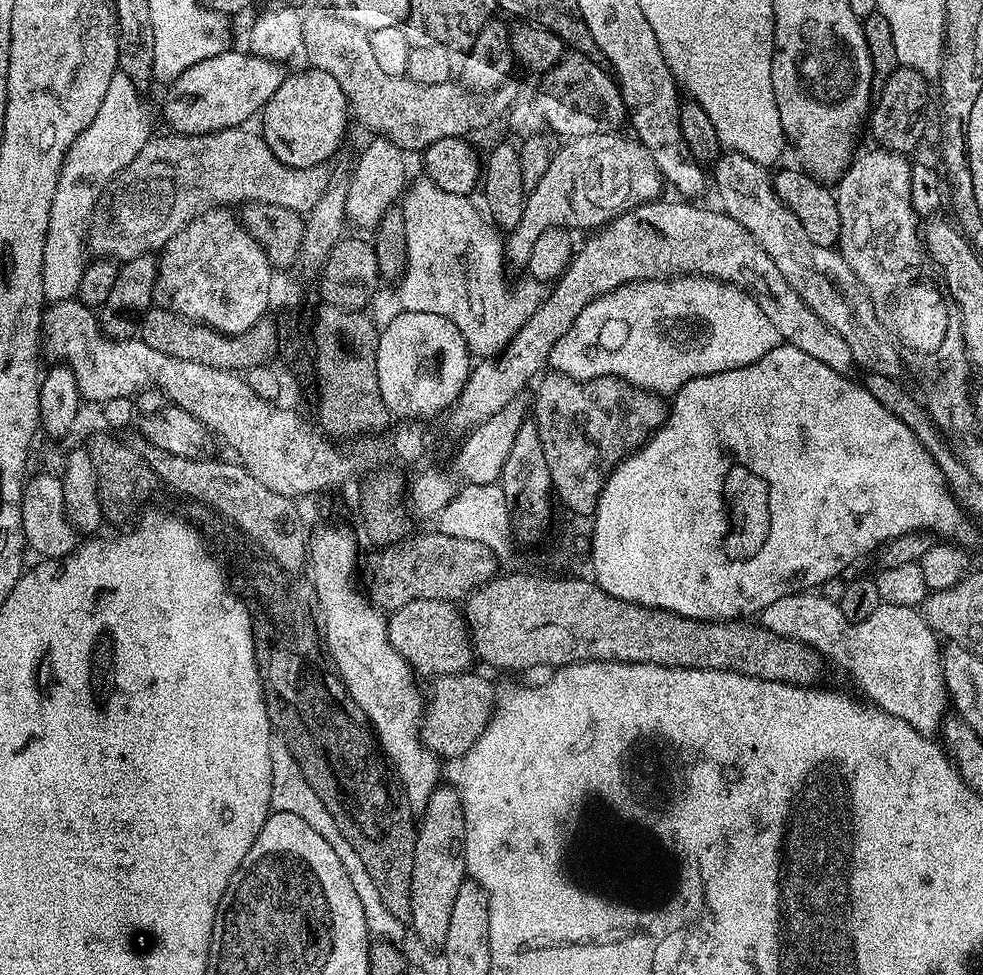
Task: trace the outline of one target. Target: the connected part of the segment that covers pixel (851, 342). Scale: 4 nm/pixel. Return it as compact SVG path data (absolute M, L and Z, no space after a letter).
M725 151L716 159L710 176L720 195L719 207L722 211L734 218L734 222L750 230L754 242L758 242L758 246L770 254L782 278L786 278L786 282L798 290L798 298L802 298L802 302L806 302L806 306L810 306L810 310L814 310L814 314L818 314L818 318L822 318L822 322L826 322L834 334L842 334L846 346L850 346L853 361L869 372L899 377L902 361L897 343L878 318L854 270L850 270L836 248L810 242L810 234L802 230L800 219L786 207L782 198L778 198L769 169L754 162L754 158L746 158L746 154Z

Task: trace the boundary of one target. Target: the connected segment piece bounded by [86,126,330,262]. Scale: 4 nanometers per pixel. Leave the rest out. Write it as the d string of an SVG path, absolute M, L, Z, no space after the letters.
M241 126L201 136L153 135L138 150L134 162L104 189L86 228L87 251L93 257L113 262L155 253L195 216L213 206L251 202L286 206L286 210L307 214L328 189L329 169L286 166L274 158L274 150L266 146L259 131L248 130Z

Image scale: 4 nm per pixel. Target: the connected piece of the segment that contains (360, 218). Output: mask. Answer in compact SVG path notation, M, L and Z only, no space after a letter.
M372 138L365 146L364 153L356 160L352 177L346 180L346 220L349 225L357 224L360 228L372 230L387 217L389 208L401 199L410 180L404 159L402 149L389 140Z

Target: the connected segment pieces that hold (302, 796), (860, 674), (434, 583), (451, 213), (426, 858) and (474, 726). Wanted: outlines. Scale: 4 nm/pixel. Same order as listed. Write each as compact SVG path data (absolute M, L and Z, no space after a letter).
M273 735L270 742L270 806L272 812L285 812L302 818L302 822L307 822L318 834L322 834L322 838L326 838L326 842L330 842L330 846L334 846L334 854L338 854L342 866L346 866L350 886L354 886L358 894L358 902L362 902L362 914L366 914L369 933L376 938L396 938L392 936L399 934L402 928L401 921L396 920L390 914L390 910L386 910L386 906L382 906L378 886L374 886L374 878L370 878L366 866L362 866L362 858L358 858L354 846L344 842L338 826L334 826L334 818L330 818L326 806L322 806L322 798L318 798L318 794L314 794L314 786L306 782L306 774L302 774L302 766L294 762L294 754L290 754L284 739L277 735Z
M816 590L791 592L788 596L778 598L778 602L770 602L770 606L766 606L758 614L760 627L808 644L825 661L833 660L842 671L848 672L849 678L869 696L867 699L875 707L894 718L902 718L902 722L914 726L914 730L925 734L935 733L935 728L937 731L943 725L950 701L942 670L942 640L925 622L923 615L914 608L881 603L880 608L870 614L870 618L850 621L846 614L842 614L835 599L827 600L826 597L819 596L820 594Z
M438 530L425 536L409 535L395 547L372 550L368 556L366 595L385 613L396 612L406 602L422 598L460 602L497 575L498 557L484 544L466 538L450 538Z
M413 179L402 196L402 219L406 226L406 270L398 281L399 307L405 312L438 314L454 322L473 357L495 358L512 341L514 334L522 330L530 314L542 306L546 295L545 285L538 280L523 278L512 289L508 289L504 281L504 240L496 237L497 229L485 219L481 209L476 209L468 196L446 194L446 190L432 180L419 179Z
M441 786L430 794L418 820L414 846L414 874L410 878L410 925L412 932L428 948L443 949L446 930L450 930L450 913L458 886L466 879L464 867L464 839L466 818L462 798L455 787Z
M475 671L459 672L453 676L442 676L435 681L432 688L432 697L426 700L426 707L420 722L420 738L425 748L435 752L445 761L455 761L465 756L478 742L484 732L488 719L492 716L494 707L494 692L492 684L484 676L475 676Z

